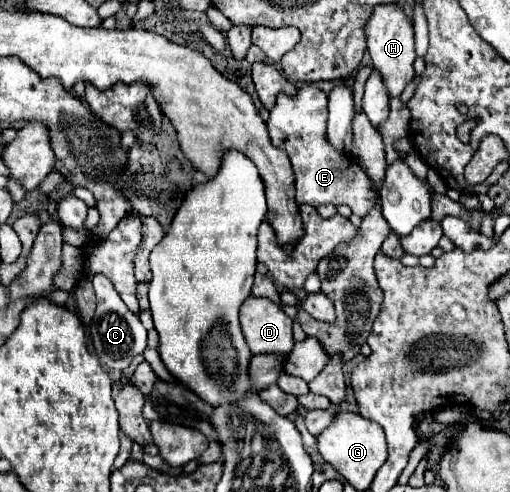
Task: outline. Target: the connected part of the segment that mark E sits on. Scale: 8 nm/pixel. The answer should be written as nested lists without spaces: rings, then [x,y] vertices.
[[[303,85],[297,89],[297,95],[277,95],[277,103],[271,109],[271,117],[267,121],[271,143],[283,149],[289,155],[289,161],[295,171],[295,189],[299,205],[325,205],[331,203],[335,207],[349,205],[355,215],[363,217],[369,207],[375,205],[373,191],[369,189],[371,181],[357,161],[349,161],[349,157],[341,151],[335,151],[327,141],[327,97],[315,85]]]

